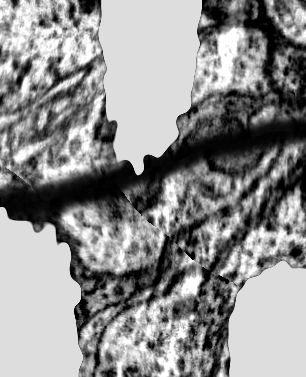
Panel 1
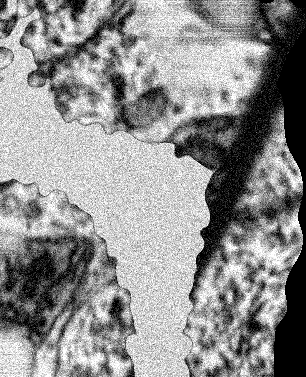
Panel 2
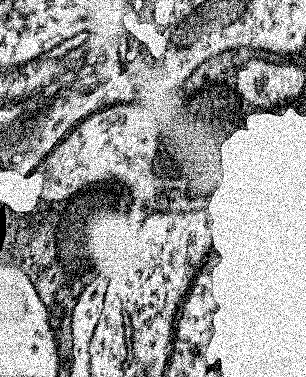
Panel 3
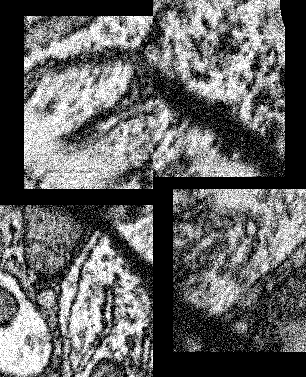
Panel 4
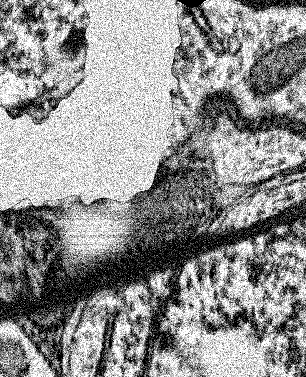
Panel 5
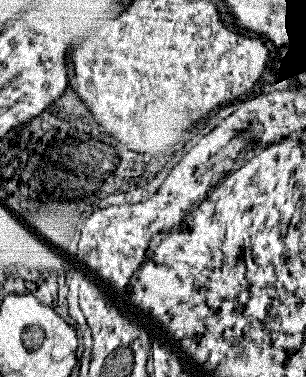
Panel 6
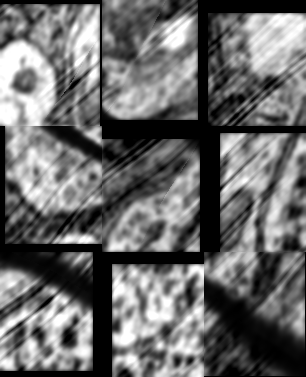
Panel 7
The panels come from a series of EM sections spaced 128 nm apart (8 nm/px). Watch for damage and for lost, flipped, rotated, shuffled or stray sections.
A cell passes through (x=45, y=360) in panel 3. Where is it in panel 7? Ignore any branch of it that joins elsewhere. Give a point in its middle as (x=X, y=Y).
(x=20, y=72)

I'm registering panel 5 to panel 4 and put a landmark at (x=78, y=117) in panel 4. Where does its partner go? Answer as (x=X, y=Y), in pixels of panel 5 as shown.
(x=257, y=173)

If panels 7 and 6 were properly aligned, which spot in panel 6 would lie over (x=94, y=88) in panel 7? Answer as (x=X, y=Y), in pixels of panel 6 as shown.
(x=109, y=352)

